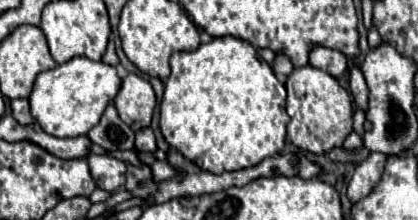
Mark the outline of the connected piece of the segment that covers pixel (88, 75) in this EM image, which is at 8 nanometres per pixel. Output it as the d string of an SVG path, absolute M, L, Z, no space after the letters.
M75 56L69 62L59 64L53 70L45 70L37 76L29 96L31 114L47 134L57 138L75 138L87 134L99 122L101 114L113 102L119 88L121 78L117 76L115 66L95 62L85 56Z

